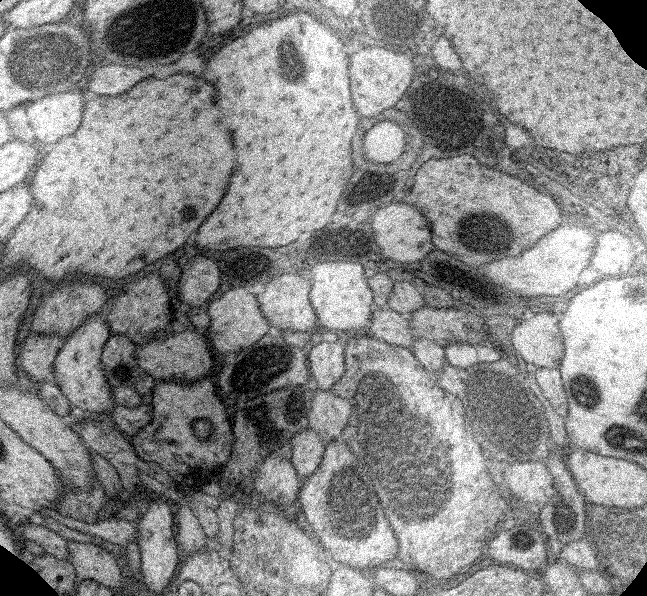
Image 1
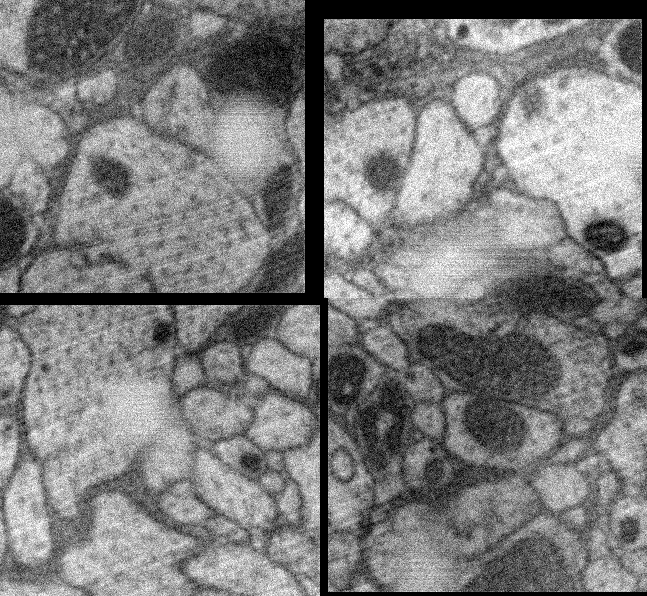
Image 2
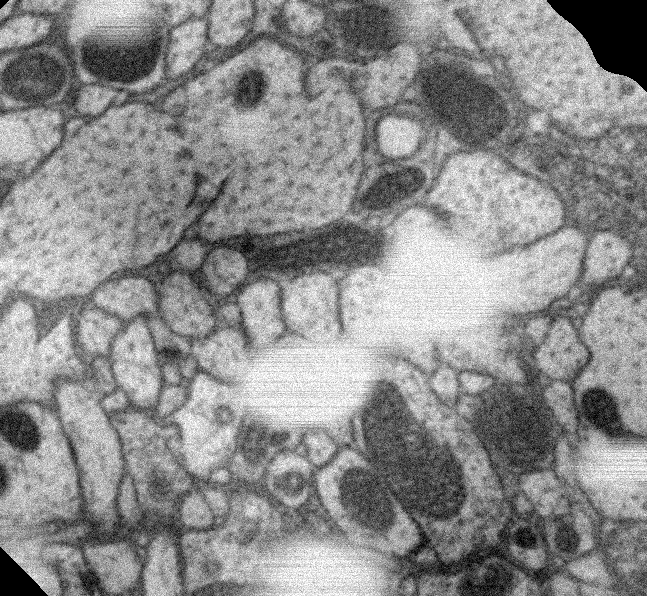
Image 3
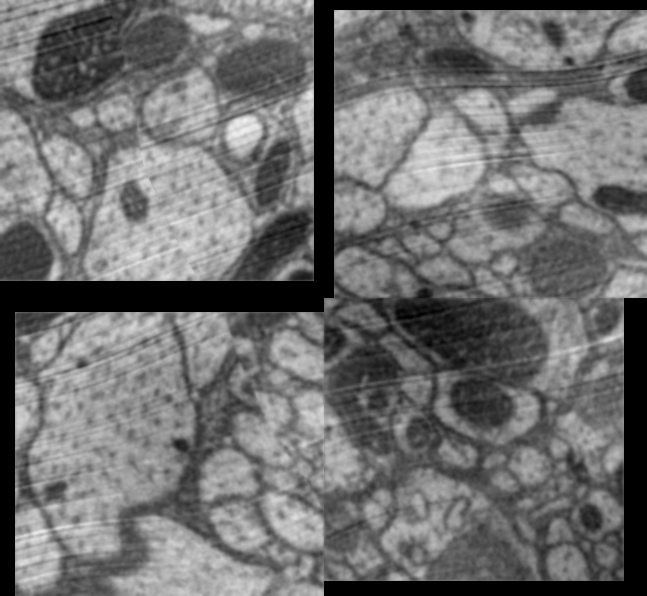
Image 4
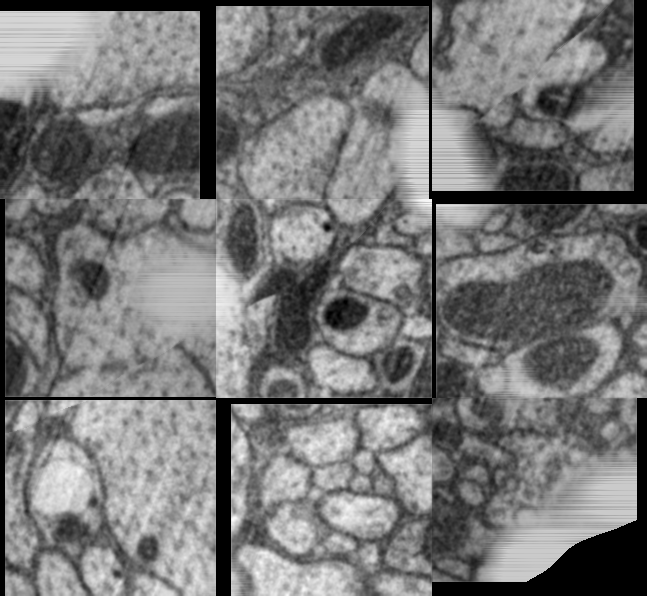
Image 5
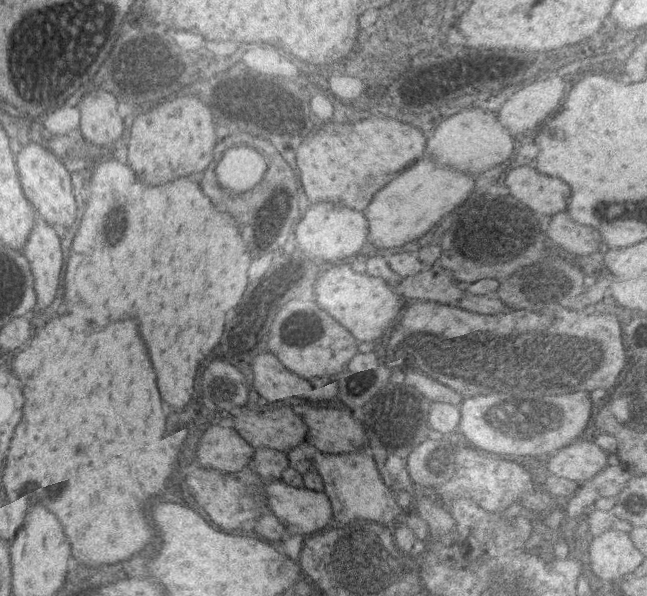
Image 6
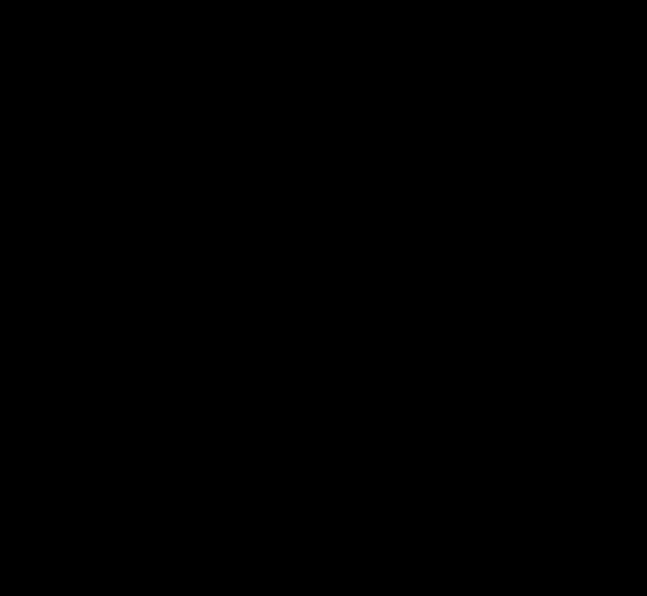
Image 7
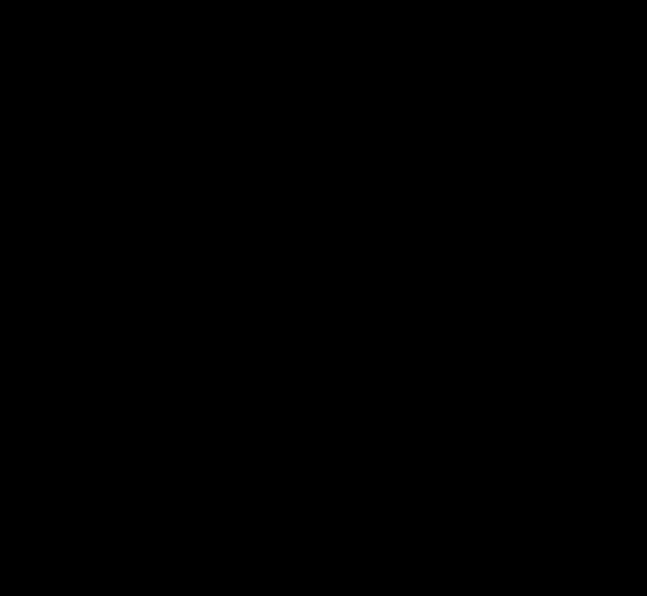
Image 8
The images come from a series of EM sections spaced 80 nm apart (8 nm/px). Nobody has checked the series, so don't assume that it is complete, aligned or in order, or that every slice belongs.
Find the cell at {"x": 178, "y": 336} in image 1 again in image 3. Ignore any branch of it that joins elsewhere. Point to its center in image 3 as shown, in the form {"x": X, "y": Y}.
{"x": 223, "y": 354}

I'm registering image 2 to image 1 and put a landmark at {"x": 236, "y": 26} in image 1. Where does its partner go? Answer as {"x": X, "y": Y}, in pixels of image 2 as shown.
{"x": 50, "y": 181}

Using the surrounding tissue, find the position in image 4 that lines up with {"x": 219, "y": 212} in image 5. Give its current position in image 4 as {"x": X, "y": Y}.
{"x": 256, "y": 154}

